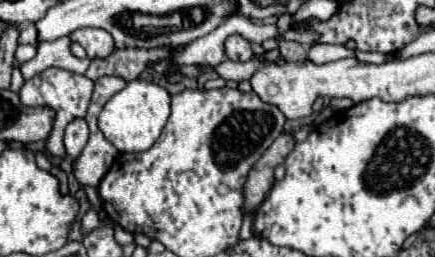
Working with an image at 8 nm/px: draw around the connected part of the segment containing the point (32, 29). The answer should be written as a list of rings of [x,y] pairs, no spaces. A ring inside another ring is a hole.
[[[35,23],[33,25],[27,25],[21,29],[21,35],[19,35],[19,43],[29,43],[29,45],[37,45],[37,27]]]

